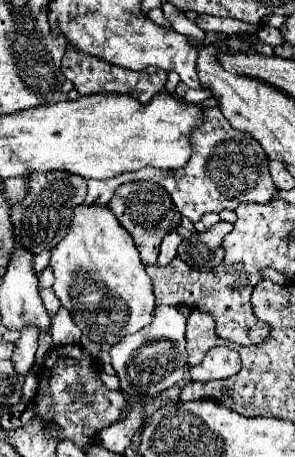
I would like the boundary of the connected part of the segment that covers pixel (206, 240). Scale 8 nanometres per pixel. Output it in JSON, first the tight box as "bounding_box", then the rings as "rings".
{"bounding_box":[178,221,232,271],"rings":[[[226,221],[216,223],[204,233],[192,233],[188,239],[184,239],[178,247],[178,257],[186,261],[192,269],[198,271],[210,271],[218,267],[218,263],[224,259],[222,239],[232,231],[232,225]]]}

